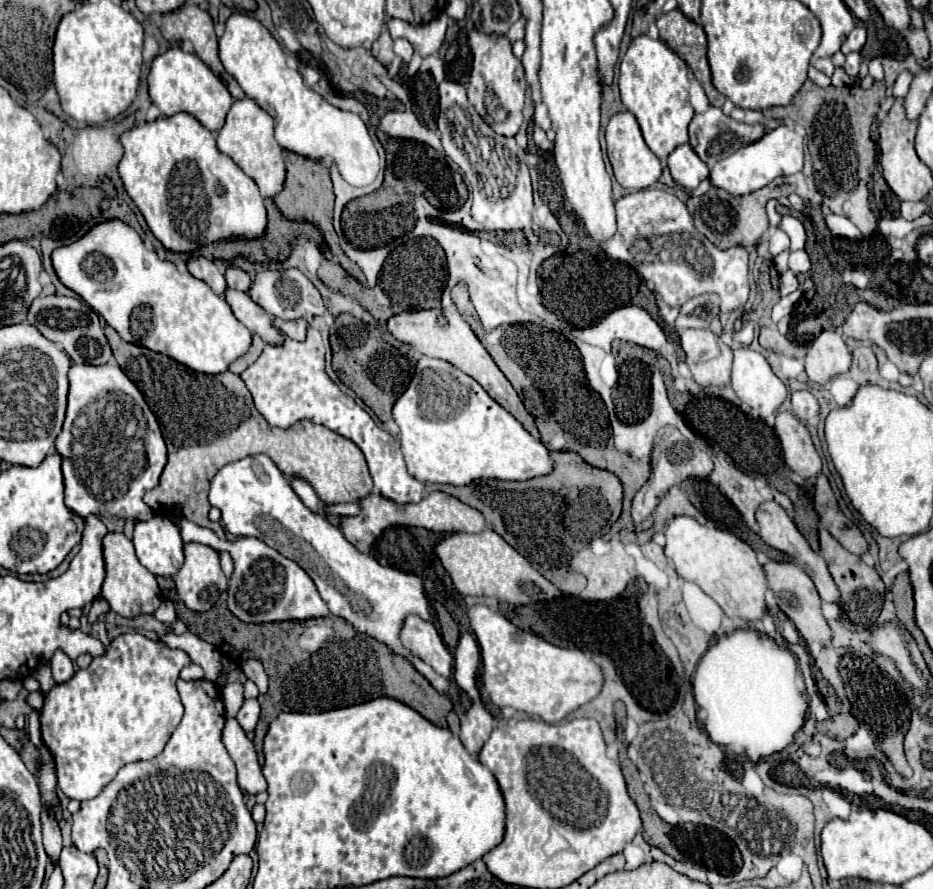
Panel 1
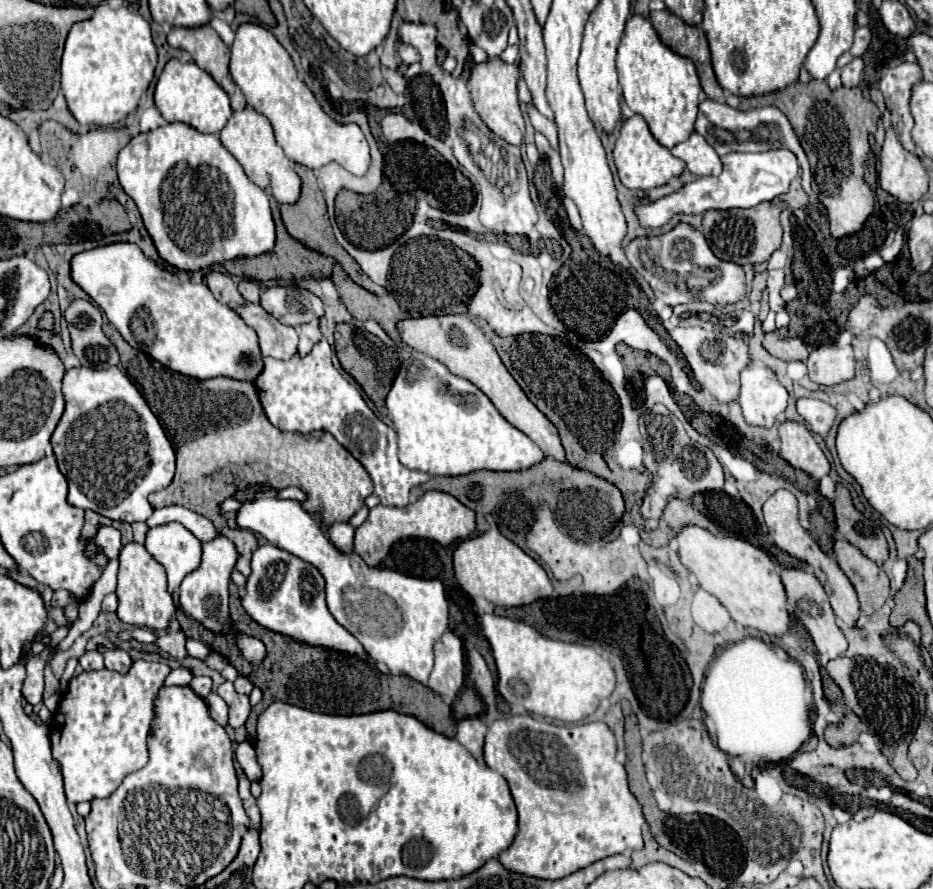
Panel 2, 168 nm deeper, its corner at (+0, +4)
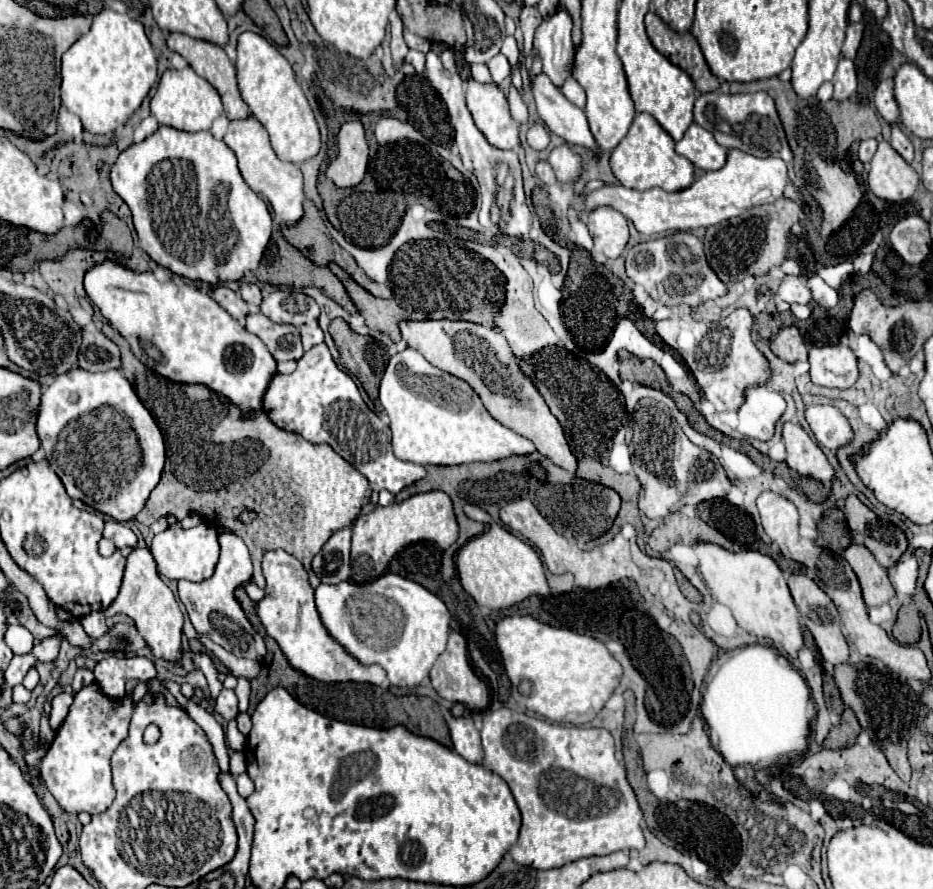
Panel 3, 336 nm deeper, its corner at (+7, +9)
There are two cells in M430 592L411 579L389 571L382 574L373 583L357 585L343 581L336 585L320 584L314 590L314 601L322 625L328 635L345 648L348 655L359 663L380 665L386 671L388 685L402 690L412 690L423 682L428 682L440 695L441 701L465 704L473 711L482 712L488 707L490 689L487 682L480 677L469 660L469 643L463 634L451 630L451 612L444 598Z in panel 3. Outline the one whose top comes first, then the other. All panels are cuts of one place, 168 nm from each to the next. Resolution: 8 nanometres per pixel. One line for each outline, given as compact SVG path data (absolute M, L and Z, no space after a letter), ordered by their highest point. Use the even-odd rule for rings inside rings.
M389 571L370 584L357 585L343 581L336 585L320 584L314 590L318 615L328 635L359 663L380 665L386 671L388 685L402 690L412 690L423 682L429 682L431 667L446 650L452 614L444 598L438 597L440 595L430 592L411 579Z
M451 630L446 650L438 656L434 666L431 667L428 683L438 692L437 694L440 695L442 702L446 699L449 701L446 703L448 705L461 703L473 711L482 712L489 705L490 689L487 682L480 677L469 660L469 645L466 646L466 643L469 641L463 637L463 634Z

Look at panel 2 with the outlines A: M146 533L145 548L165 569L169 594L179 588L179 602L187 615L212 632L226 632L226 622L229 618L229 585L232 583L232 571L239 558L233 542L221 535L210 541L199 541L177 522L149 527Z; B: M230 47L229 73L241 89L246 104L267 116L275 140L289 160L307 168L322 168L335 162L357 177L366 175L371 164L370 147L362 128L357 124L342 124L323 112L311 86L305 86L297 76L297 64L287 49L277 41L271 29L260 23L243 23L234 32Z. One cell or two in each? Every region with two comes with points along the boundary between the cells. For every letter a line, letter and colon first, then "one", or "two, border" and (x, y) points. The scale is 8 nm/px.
A: two, border (203, 542), (201, 544), (199, 563), (180, 581), (179, 587)
B: one

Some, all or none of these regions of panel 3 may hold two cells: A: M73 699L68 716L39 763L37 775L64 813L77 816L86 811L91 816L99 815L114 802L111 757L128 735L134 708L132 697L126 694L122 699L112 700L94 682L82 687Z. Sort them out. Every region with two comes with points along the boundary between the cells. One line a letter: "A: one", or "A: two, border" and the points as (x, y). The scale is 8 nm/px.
A: one

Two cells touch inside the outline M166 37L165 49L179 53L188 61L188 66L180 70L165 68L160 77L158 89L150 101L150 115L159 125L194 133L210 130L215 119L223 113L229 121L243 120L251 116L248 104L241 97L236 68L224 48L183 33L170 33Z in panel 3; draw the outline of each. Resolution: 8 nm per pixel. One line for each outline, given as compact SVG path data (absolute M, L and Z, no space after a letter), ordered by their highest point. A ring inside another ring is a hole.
M170 33L167 34L166 37L167 43L165 49L170 52L179 53L188 61L188 66L190 66L197 75L200 75L202 79L206 79L206 81L218 91L223 103L224 113L229 121L243 120L251 116L248 104L246 104L241 97L236 68L230 62L224 48L218 47L218 45L214 45L208 41L188 37L188 35L184 35L183 33Z
M190 66L180 70L165 68L159 82L158 89L150 101L150 115L158 121L159 125L189 133L206 131L210 130L215 119L224 113L218 91L206 79L197 75Z

